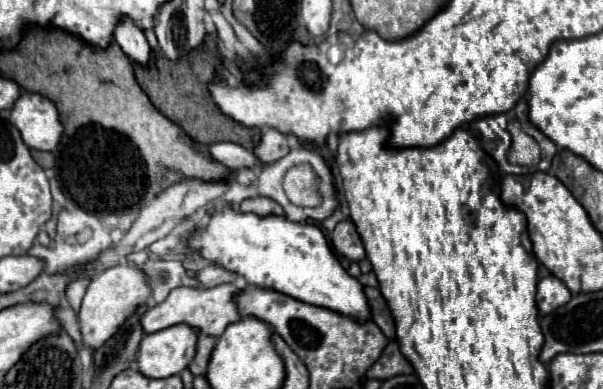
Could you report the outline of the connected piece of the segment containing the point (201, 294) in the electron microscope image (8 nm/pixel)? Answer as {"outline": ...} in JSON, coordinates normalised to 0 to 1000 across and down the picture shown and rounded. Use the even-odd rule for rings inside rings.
{"outline":[[[383,728],[376,733],[363,733],[363,738],[350,738],[350,743],[333,743],[333,738],[294,738],[280,753],[280,763],[270,779],[260,779],[254,789],[247,789],[240,799],[240,810],[234,815],[237,830],[237,856],[260,856],[267,846],[277,846],[284,835],[297,835],[297,830],[313,830],[320,841],[327,841],[337,861],[353,861],[363,866],[376,835],[396,825],[396,805],[390,789],[390,758],[396,753],[396,743]]]}

